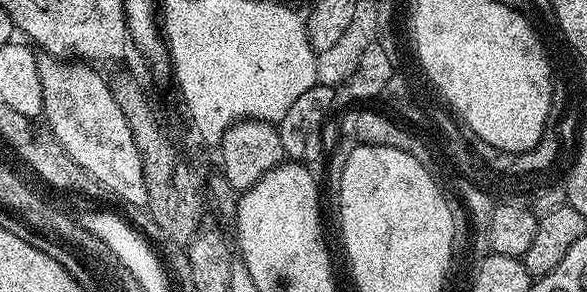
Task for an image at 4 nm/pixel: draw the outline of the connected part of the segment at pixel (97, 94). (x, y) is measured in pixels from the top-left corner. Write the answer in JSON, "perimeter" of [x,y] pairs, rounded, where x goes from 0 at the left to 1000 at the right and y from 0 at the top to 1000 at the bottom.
{"perimeter":[[[83,182],[65,195],[66,274],[73,288],[73,418],[78,418],[82,455],[104,503],[141,575],[160,627],[181,637],[199,678],[208,678],[220,705],[245,709],[250,695],[250,616],[244,616],[244,562],[237,548],[237,507],[230,507],[230,479],[223,466],[223,438],[216,438],[216,411],[193,339],[187,284],[179,281],[157,223],[138,205],[106,205]]]}

